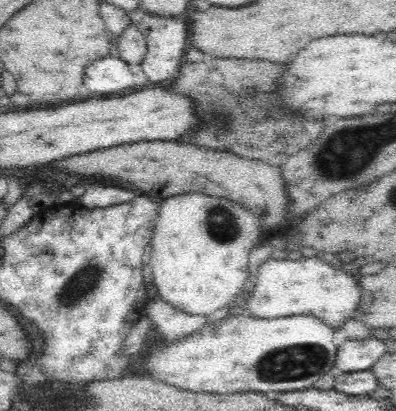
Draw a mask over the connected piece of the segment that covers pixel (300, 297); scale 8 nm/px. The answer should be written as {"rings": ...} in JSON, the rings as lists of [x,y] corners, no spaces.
{"rings":[[[299,255],[294,259],[286,257],[281,260],[269,258],[257,270],[257,276],[253,278],[251,284],[252,295],[248,298],[248,302],[245,302],[246,310],[250,310],[247,314],[256,318],[271,319],[305,314],[319,318],[333,329],[338,329],[348,318],[354,316],[361,299],[361,286],[355,276],[330,266],[316,255],[310,258]]]}

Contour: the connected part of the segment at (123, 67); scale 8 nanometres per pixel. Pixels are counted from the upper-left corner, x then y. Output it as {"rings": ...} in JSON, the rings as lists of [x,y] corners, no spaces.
{"rings":[[[110,55],[92,61],[85,68],[83,84],[92,94],[102,96],[135,86],[128,63]]]}

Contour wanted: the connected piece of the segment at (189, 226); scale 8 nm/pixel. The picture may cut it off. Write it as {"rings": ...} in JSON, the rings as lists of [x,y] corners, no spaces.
{"rings":[[[186,193],[168,196],[158,202],[159,212],[151,238],[152,248],[148,251],[146,261],[153,272],[153,283],[159,298],[186,314],[202,316],[230,305],[241,295],[242,287],[248,281],[250,250],[267,239],[271,233],[260,225],[258,217],[250,213],[248,208],[242,208],[238,202],[227,198]]]}

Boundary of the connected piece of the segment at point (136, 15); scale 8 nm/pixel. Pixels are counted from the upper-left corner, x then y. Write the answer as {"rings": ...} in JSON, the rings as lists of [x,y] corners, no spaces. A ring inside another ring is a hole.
{"rings":[[[138,8],[127,12],[131,24],[134,25],[144,35],[147,44],[147,53],[142,59],[141,66],[149,82],[164,82],[175,78],[180,73],[180,66],[185,61],[184,46],[186,46],[186,32],[188,28],[180,17],[177,16],[156,16],[149,12],[144,12]]]}

